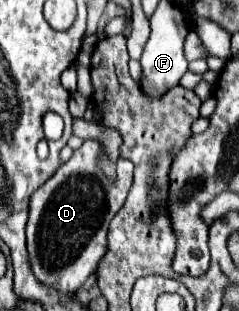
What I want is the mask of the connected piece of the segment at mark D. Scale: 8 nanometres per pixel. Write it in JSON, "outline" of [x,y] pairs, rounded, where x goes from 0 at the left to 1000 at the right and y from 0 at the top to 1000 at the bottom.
{"outline":[[[351,453],[226,569],[209,569],[126,633],[126,704],[109,723],[117,807],[142,884],[251,936],[310,942],[385,878],[402,878],[427,820],[444,820],[452,717],[494,685],[552,595],[552,524],[494,511],[485,576],[452,576],[402,531],[418,460]]]}

